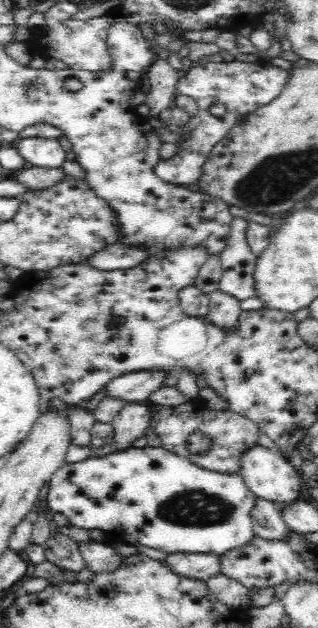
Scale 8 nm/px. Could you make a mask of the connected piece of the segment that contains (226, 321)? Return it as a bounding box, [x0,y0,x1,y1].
[207,289,243,331]

